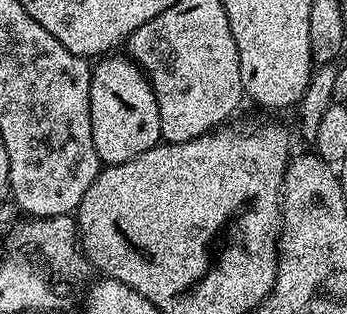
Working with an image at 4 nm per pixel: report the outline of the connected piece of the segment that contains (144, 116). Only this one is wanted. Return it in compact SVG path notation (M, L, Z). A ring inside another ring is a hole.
M108 55L95 62L90 79L90 127L104 165L126 163L161 144L158 103L152 84L127 55Z

